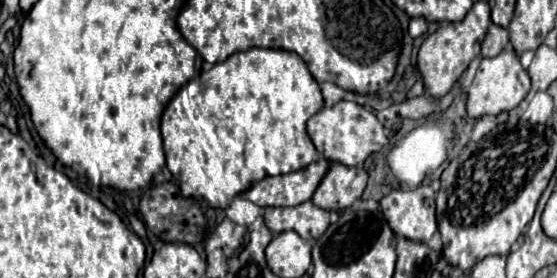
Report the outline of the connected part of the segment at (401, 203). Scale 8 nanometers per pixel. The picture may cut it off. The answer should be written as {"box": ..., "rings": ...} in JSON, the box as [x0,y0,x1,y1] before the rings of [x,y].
{"box":[380,185,438,243],"rings":[[[428,185],[410,191],[390,191],[380,201],[380,207],[396,237],[428,243],[438,229],[434,191]]]}

